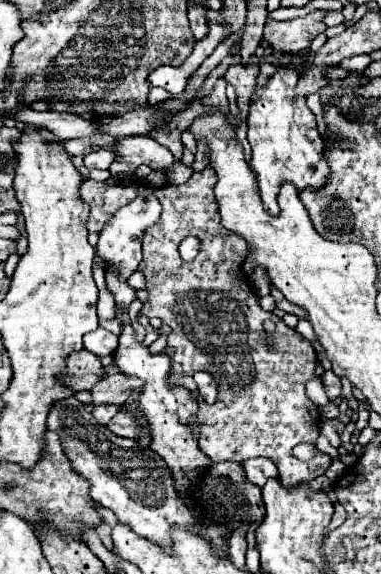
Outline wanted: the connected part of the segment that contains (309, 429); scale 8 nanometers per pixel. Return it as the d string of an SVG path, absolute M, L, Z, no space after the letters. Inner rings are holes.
M207 167L207 169L201 171L201 173L193 173L193 175L189 177L189 181L183 183L183 185L179 185L179 187L165 185L165 189L163 189L163 201L165 201L165 203L163 203L163 215L161 215L159 223L157 223L153 229L149 227L149 229L145 231L147 237L142 241L143 261L141 261L141 265L139 265L139 271L141 271L141 273L145 275L145 279L147 279L149 299L147 299L147 303L143 303L141 315L145 315L145 317L159 317L165 325L171 327L167 347L163 349L163 353L167 353L167 355L171 357L171 365L173 365L171 383L173 383L173 385L183 385L183 387L187 387L193 395L197 395L199 409L197 409L197 415L195 415L195 423L191 423L189 427L191 427L191 429L199 429L199 439L197 439L197 441L199 441L199 449L201 449L213 463L219 463L219 461L237 461L237 463L243 463L243 461L247 461L247 459L251 459L251 457L267 457L267 459L271 459L271 461L277 465L281 483L297 485L297 483L301 483L301 481L311 481L311 479L323 475L323 471L331 465L331 457L329 457L329 455L323 455L323 453L317 453L317 457L313 457L313 459L309 459L309 461L299 461L299 459L291 453L291 449L293 449L295 445L299 445L299 443L315 443L315 441L319 439L319 409L317 409L317 405L315 405L315 403L307 397L307 393L305 393L305 383L317 377L317 375L315 375L317 357L315 357L315 351L313 351L311 343L309 343L303 335L299 335L295 329L289 329L279 317L275 317L273 313L267 313L267 311L263 311L263 309L259 307L259 297L255 295L255 289L251 287L251 283L247 281L247 277L245 277L243 271L241 271L243 259L245 259L245 255L247 255L247 243L245 243L237 233L231 233L231 231L223 229L221 223L219 223L219 211L217 211L217 203L215 203L215 195L213 195L213 185L215 185L215 181L217 181L217 175L213 173L211 167ZM187 235L195 235L195 237L199 237L199 241L201 241L199 255L197 255L191 263L181 261L179 251L177 251L179 241L181 241L183 237L187 237ZM265 319L271 319L271 321L277 323L277 331L273 333L273 349L267 349L267 347L265 347L265 339L269 339L269 337L265 335L265 331L263 331L263 321L265 321ZM197 371L207 371L207 373L211 373L213 379L215 379L215 383L219 385L219 387L217 387L217 391L219 391L219 393L217 393L217 401L215 401L213 405L205 403L205 401L199 397L199 393L197 393L197 387L195 387L195 383L193 383L193 373L197 373Z

